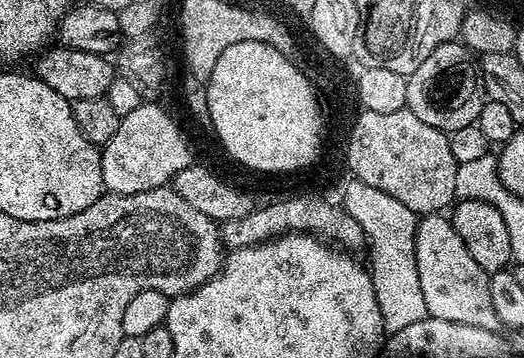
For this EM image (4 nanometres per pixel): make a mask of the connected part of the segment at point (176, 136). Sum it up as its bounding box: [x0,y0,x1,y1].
[102,102,193,195]

